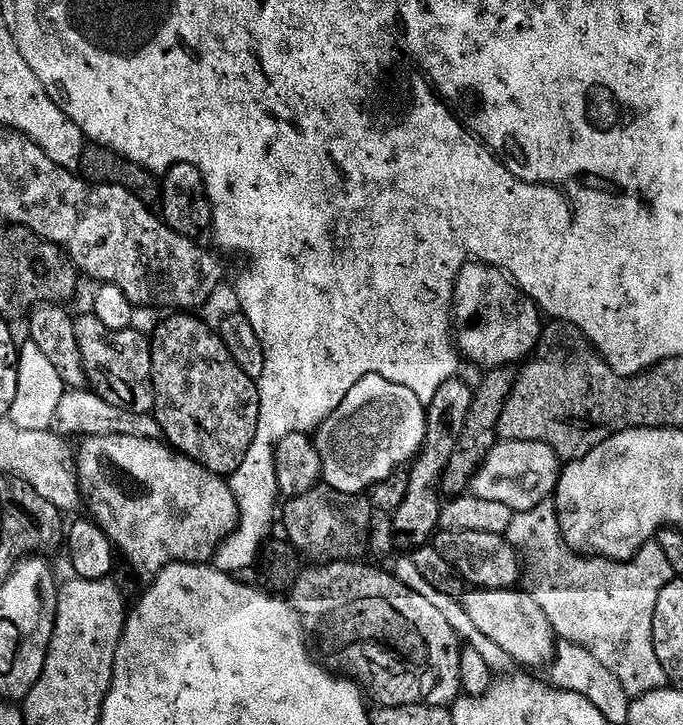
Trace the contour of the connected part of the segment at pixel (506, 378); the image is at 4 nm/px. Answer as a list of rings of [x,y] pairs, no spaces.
[[[505,366],[502,368],[493,368],[487,373],[488,376],[475,389],[475,400],[465,430],[458,437],[460,444],[456,448],[456,453],[451,453],[447,459],[447,465],[443,477],[440,479],[439,491],[448,498],[459,498],[471,489],[472,479],[476,472],[482,466],[482,462],[490,454],[490,450],[498,442],[498,433],[500,430],[500,419],[502,412],[508,402],[512,391],[516,389],[518,372],[515,367]]]

